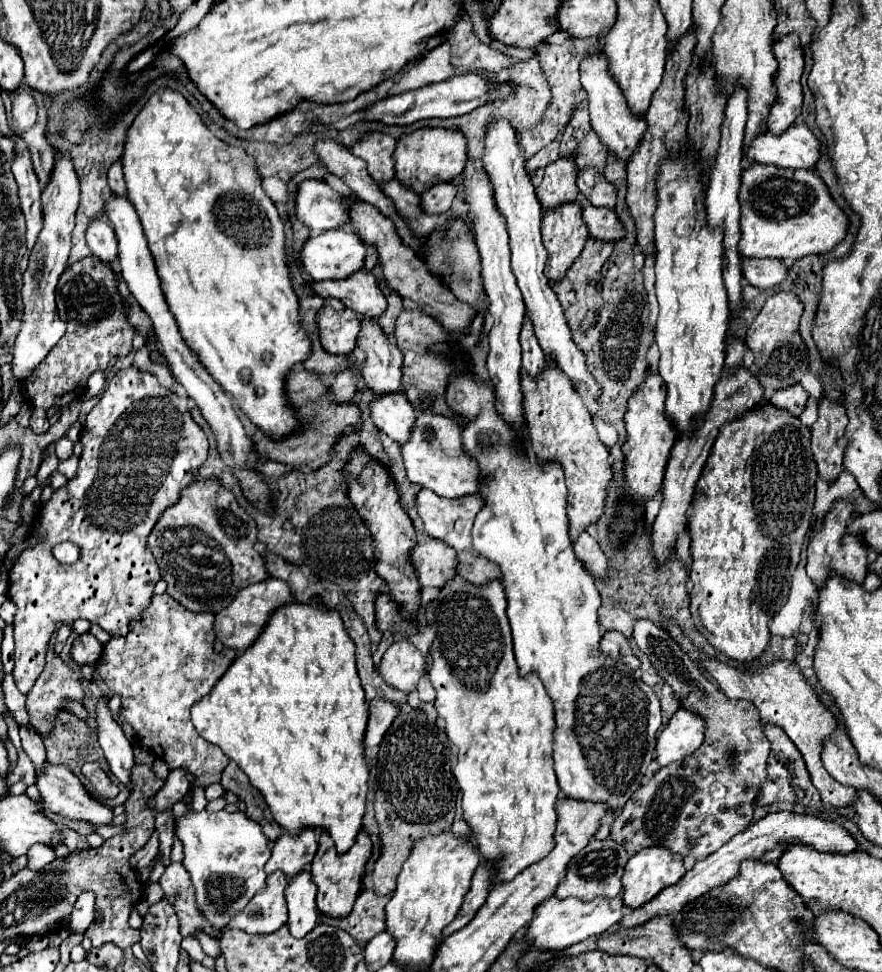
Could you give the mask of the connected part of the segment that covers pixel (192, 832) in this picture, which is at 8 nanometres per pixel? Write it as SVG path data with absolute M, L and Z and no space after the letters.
M190 811L176 819L174 835L184 847L184 865L196 889L198 909L206 913L206 919L216 929L224 929L230 923L230 917L234 917L238 909L244 909L258 889L264 889L264 865L270 859L270 843L258 823L250 821L240 811Z

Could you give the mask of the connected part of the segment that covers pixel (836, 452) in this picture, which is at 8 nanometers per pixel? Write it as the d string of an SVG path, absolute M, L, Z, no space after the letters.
M820 399L818 419L812 425L812 455L818 475L830 485L844 471L844 453L848 447L846 437L848 417L846 411L832 399Z

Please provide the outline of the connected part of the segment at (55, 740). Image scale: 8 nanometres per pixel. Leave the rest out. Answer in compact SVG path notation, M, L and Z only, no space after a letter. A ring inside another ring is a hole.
M60 711L56 717L54 733L48 733L44 737L48 761L52 765L66 765L76 775L80 775L80 767L86 761L96 761L108 773L104 753L98 741L94 739L96 731L92 731L84 721L80 721L76 715L68 711ZM66 723L76 723L76 725L66 725Z

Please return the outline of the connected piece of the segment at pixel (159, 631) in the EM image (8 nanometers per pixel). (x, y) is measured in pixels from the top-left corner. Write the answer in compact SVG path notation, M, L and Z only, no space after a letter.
M168 593L154 595L150 607L144 613L142 625L134 625L134 629L126 637L112 637L104 645L104 655L100 659L98 673L106 681L108 689L122 695L124 713L120 715L120 723L130 723L134 733L142 745L146 745L158 759L166 761L168 769L184 767L190 775L194 775L192 785L206 789L212 783L220 783L220 775L228 765L228 757L216 747L198 737L196 729L192 729L190 709L192 705L208 695L214 689L218 679L226 673L226 669L236 659L236 651L224 649L222 653L214 651L214 615L212 613L190 613L178 601L174 601Z

